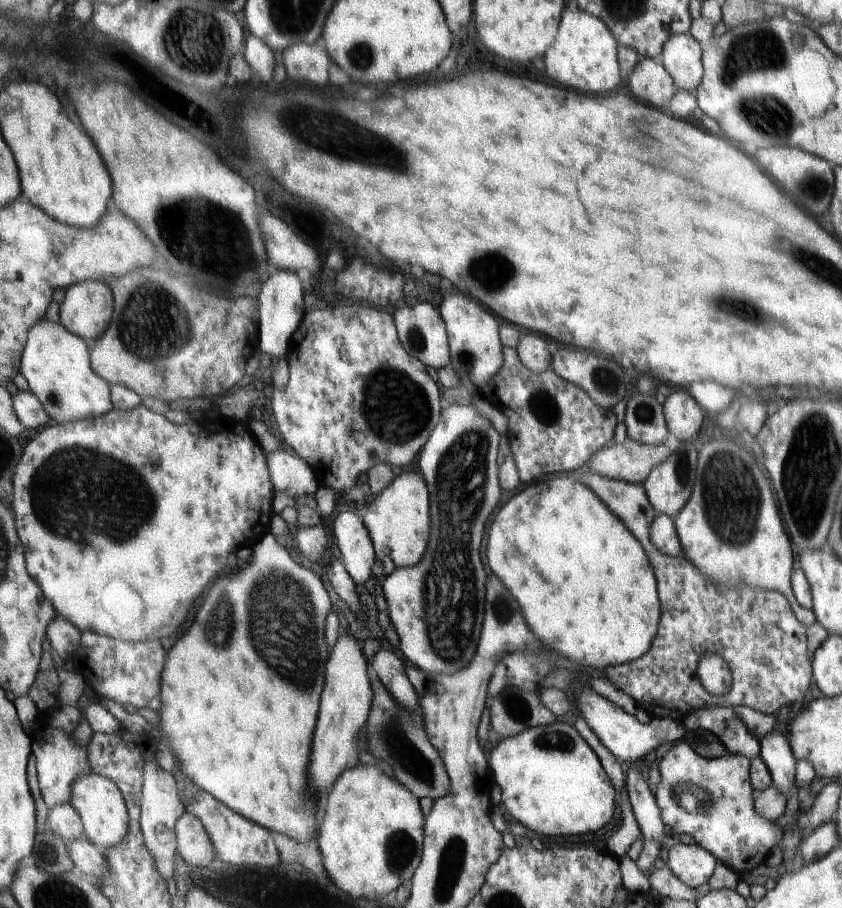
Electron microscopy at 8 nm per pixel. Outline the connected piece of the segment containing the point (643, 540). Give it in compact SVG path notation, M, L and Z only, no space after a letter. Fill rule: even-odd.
M588 471L581 472L579 476L624 524L628 522L628 530L636 534L642 546L648 546L648 554L652 554L652 566L656 566L656 578L660 578L660 602L664 602L664 622L660 622L660 638L656 638L656 646L652 646L652 650L648 650L644 657L624 665L606 666L603 669L604 676L615 688L628 694L636 702L637 708L650 714L652 719L670 717L683 723L690 712L708 706L745 706L774 715L782 706L800 702L806 696L806 690L812 682L812 668L806 650L806 630L794 618L792 606L784 594L750 586L720 586L720 582L704 574L704 570L700 570L694 562L681 556L671 557L663 554L650 538L652 522L658 512L648 499L644 484L608 479ZM706 652L719 654L730 666L733 682L726 696L712 696L706 692L697 676L698 660Z

